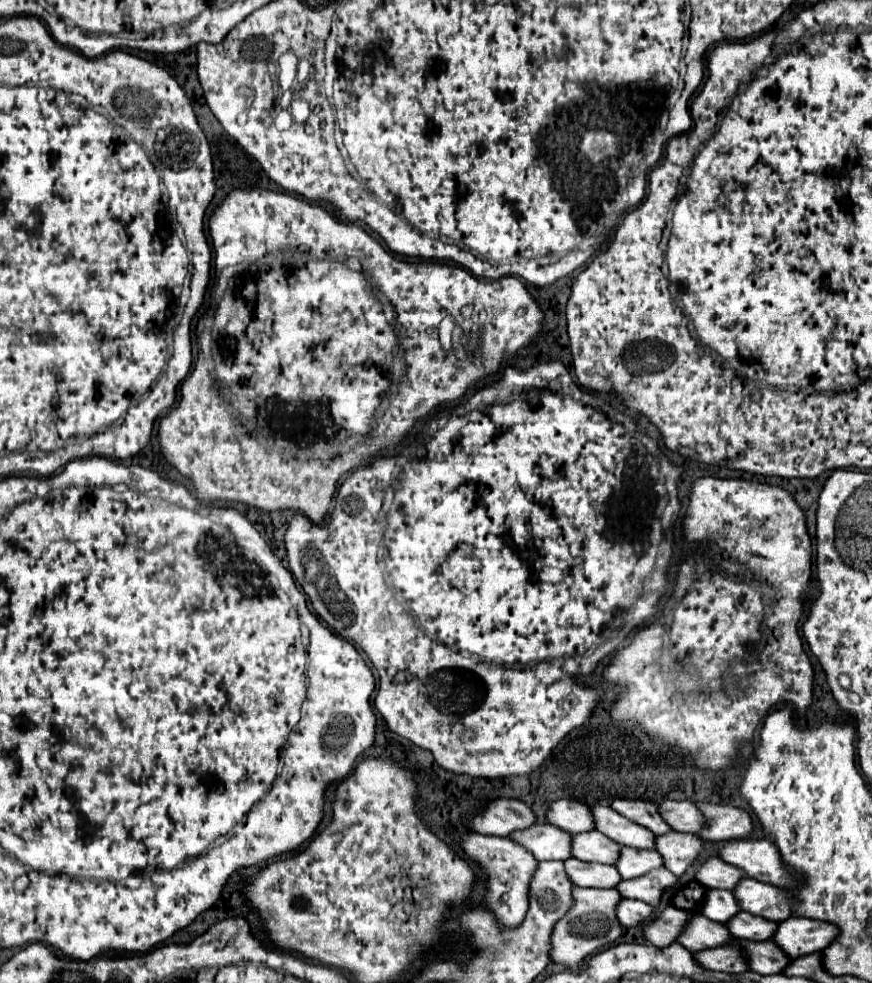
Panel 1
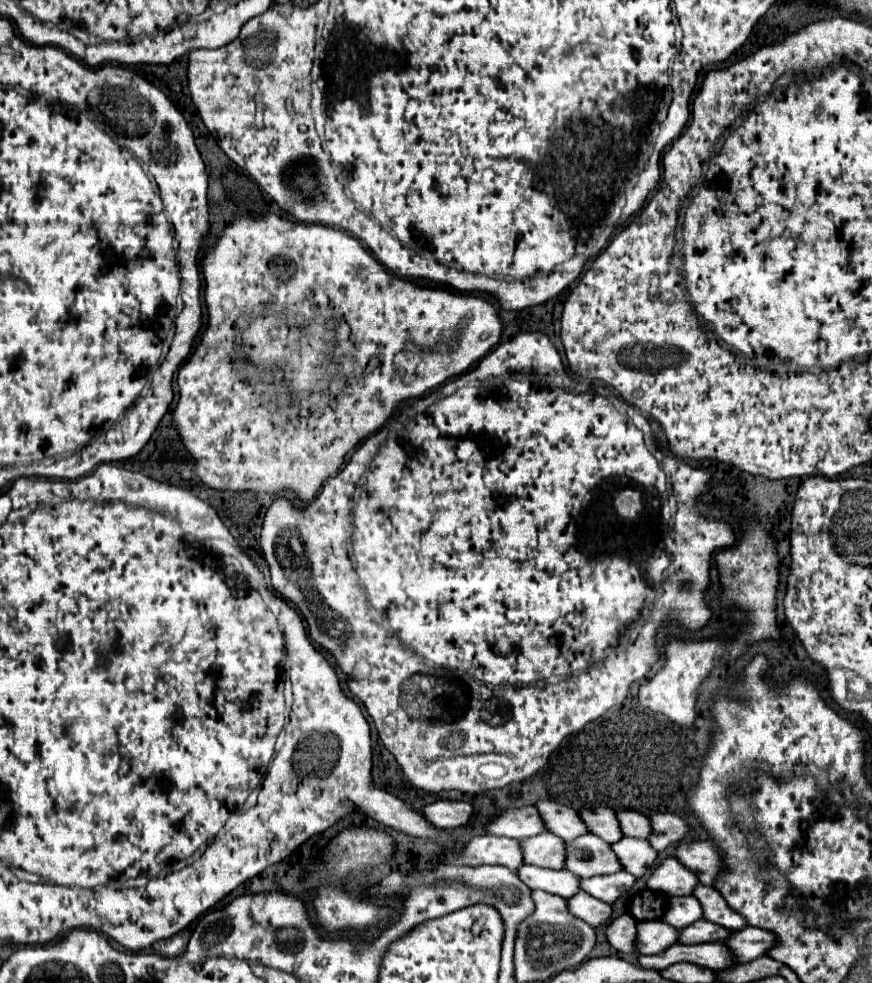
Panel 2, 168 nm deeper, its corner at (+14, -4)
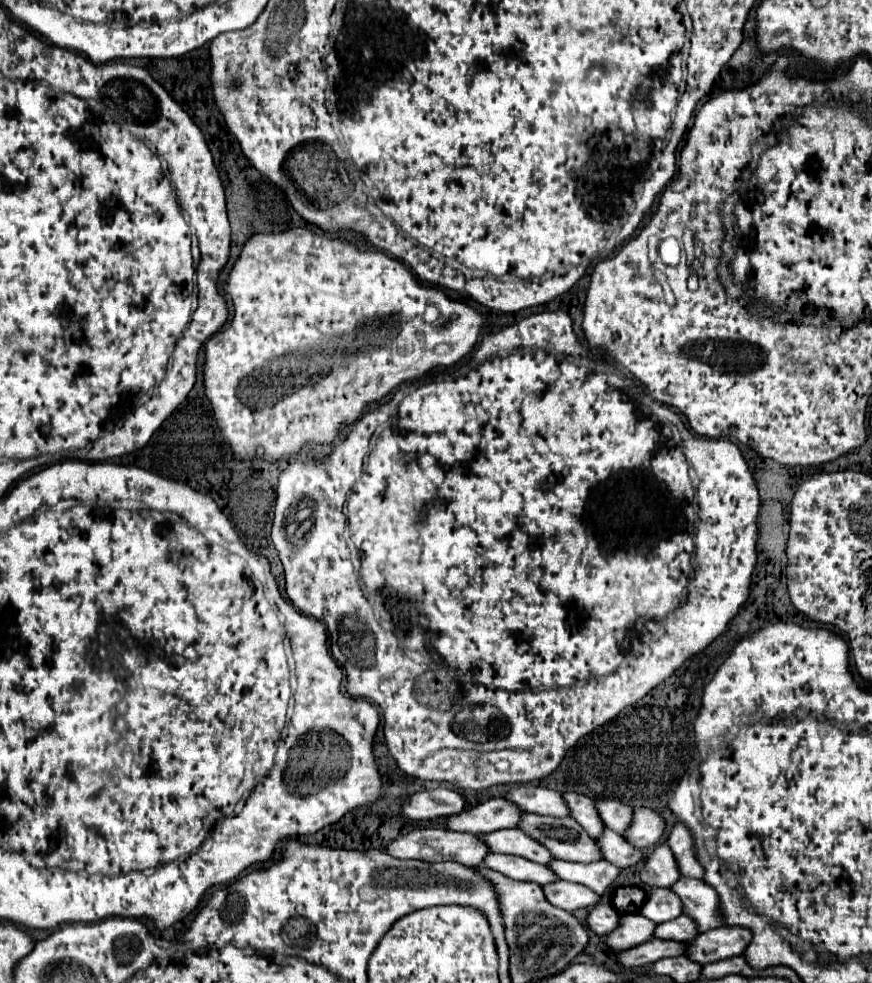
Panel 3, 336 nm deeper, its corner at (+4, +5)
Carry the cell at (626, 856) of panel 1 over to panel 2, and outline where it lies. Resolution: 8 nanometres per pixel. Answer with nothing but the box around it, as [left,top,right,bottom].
[566,833,624,879]

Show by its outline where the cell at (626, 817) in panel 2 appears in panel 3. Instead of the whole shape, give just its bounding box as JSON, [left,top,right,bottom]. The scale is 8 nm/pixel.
[594,800,632,834]

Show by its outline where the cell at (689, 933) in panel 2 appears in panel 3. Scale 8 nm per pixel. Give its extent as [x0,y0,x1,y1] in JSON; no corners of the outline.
[654,916,696,942]

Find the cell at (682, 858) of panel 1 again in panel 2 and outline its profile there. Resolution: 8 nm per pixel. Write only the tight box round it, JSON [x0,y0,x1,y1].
[612,839,658,877]

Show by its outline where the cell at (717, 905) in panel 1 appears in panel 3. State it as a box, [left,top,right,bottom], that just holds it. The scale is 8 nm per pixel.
[638,890,682,924]

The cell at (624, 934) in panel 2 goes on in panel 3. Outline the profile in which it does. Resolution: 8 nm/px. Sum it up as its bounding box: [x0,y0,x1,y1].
[584,904,620,936]

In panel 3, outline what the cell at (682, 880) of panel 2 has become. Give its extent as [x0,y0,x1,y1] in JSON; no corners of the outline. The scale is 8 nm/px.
[640,844,680,888]

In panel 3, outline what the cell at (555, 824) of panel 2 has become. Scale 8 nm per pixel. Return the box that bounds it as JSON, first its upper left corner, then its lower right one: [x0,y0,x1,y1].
[502,784,570,818]

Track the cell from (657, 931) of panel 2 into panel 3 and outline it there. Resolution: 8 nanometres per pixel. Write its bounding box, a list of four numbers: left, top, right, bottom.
[602,914,656,950]

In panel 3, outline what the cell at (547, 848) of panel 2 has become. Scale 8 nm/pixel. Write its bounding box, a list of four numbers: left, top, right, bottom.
[478,828,552,864]

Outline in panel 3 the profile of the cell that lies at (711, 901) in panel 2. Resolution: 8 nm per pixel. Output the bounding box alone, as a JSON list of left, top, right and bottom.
[670,878,722,934]

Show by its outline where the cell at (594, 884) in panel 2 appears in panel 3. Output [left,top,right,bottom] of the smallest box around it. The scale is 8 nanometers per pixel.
[546,860,620,894]

